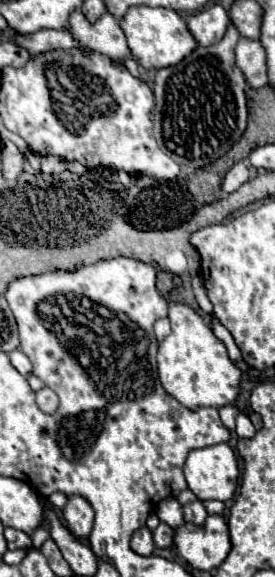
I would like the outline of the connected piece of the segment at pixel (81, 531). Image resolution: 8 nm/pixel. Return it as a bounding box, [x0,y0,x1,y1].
[63,497,93,541]

